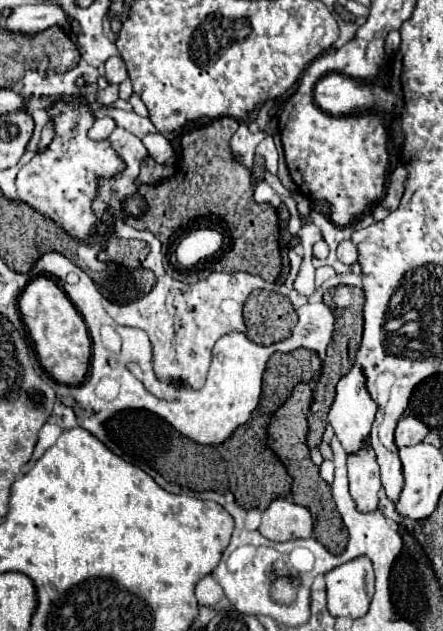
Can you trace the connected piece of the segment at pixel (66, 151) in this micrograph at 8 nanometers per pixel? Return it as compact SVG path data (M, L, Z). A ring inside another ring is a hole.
M59 102L49 108L49 114L55 122L55 138L39 156L35 156L19 170L17 192L25 204L55 220L67 234L77 240L85 240L93 232L105 234L107 226L97 222L91 210L91 202L97 194L97 178L111 178L123 168L123 162L117 158L107 140L93 142L87 138L87 130L95 122L87 106Z

